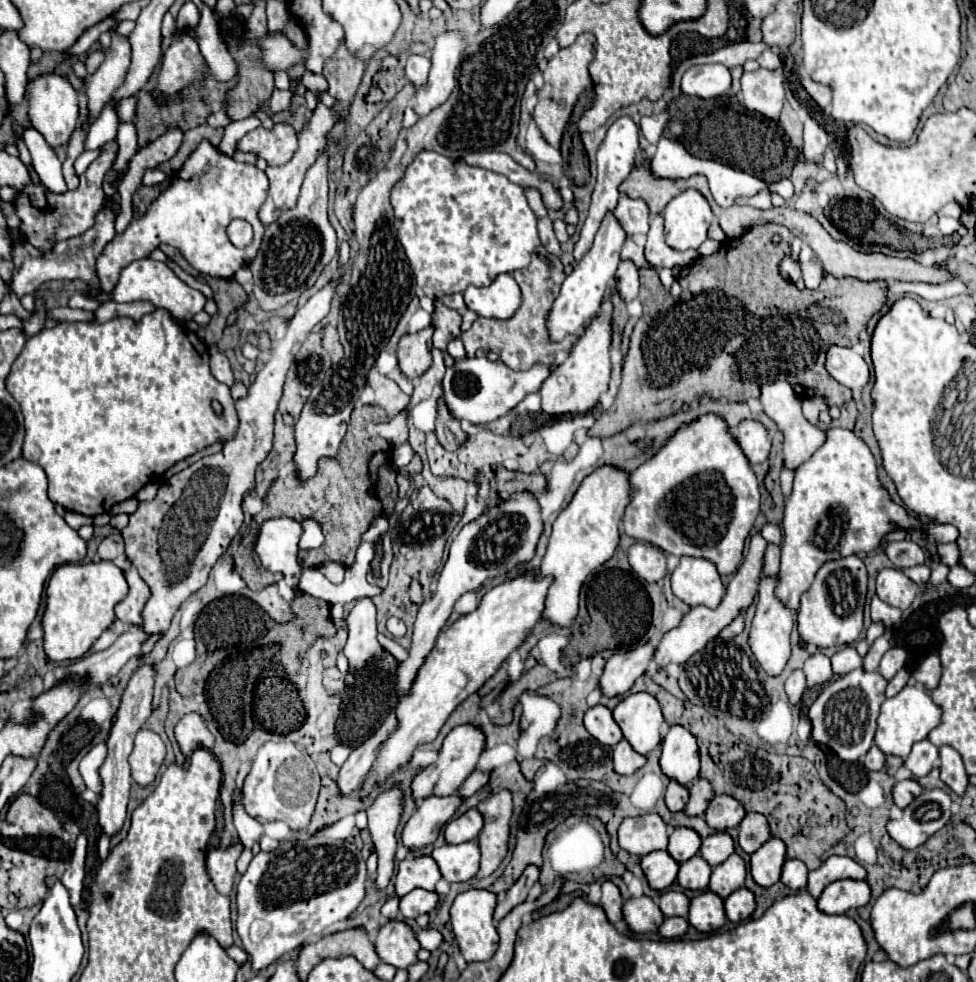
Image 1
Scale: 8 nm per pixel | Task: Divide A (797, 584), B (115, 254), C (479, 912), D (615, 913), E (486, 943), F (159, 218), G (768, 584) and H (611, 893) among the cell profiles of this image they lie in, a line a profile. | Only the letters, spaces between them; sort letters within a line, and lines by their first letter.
A
B F
C E
D H
G

